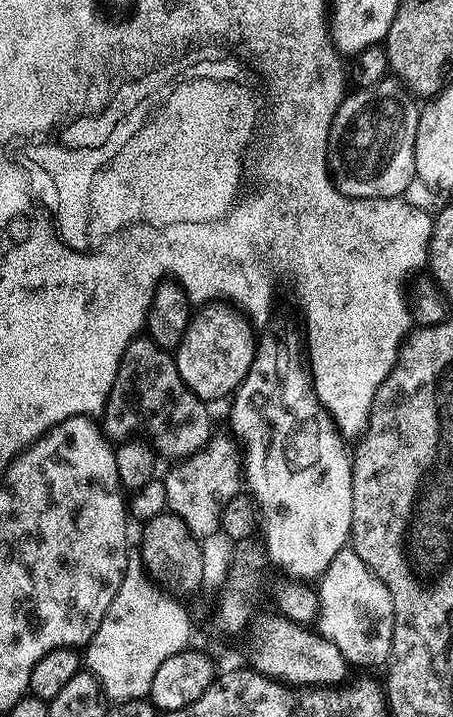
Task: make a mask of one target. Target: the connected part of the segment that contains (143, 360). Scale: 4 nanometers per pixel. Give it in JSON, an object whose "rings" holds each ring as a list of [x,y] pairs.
{"rings":[[[137,338],[130,342],[130,346],[126,346],[126,354],[122,354],[122,362],[118,366],[118,374],[114,378],[114,386],[110,386],[110,394],[104,403],[104,410],[102,413],[102,427],[105,436],[113,442],[128,442],[133,438],[143,438],[150,445],[150,448],[157,457],[172,460],[168,462],[181,462],[187,460],[189,457],[195,456],[196,453],[207,448],[210,441],[213,439],[212,435],[212,416],[208,413],[209,405],[205,401],[198,399],[195,394],[186,386],[186,382],[182,382],[182,374],[178,374],[178,366],[176,365],[176,357],[167,348],[159,348],[153,340],[147,338]]]}

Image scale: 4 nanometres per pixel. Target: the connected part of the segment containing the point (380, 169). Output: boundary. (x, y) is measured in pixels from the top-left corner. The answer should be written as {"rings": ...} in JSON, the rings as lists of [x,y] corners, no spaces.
{"rings":[[[385,78],[374,86],[356,88],[345,95],[328,135],[328,170],[344,196],[403,197],[407,193],[404,191],[414,184],[414,138],[421,109],[415,102],[413,93],[399,78]]]}

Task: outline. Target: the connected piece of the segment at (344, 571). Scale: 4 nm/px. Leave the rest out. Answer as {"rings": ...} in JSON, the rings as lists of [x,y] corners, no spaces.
{"rings":[[[346,546],[341,552],[334,554],[330,566],[324,571],[324,575],[319,577],[318,595],[320,635],[334,642],[338,650],[342,650],[349,665],[383,669],[388,663],[394,628],[390,592],[368,569],[366,562],[358,558],[351,546]]]}

